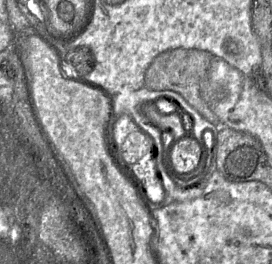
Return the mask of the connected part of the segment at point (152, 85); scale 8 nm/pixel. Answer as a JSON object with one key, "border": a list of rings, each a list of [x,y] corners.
{"border":[[[176,48],[160,53],[156,56],[145,73],[145,87],[155,91],[171,90],[179,93],[206,120],[217,127],[218,133],[228,128],[221,123],[216,114],[209,108],[201,95],[201,85],[207,76],[213,55],[204,50]]]}

